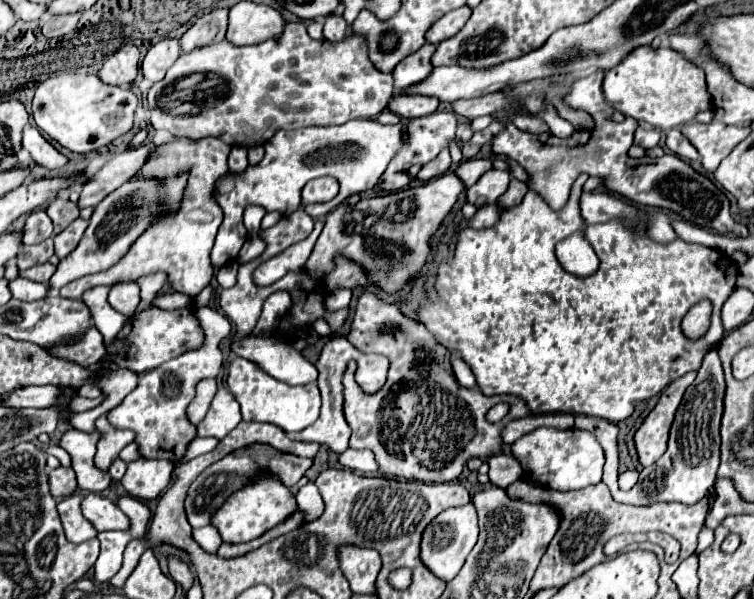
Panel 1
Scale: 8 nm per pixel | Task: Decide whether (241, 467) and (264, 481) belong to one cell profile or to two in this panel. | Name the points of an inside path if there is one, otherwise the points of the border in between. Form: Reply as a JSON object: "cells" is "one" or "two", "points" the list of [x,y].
{"cells":"two","points":[[209,524],[210,517],[218,509],[222,508],[224,501],[261,470],[270,470],[272,473],[278,474],[281,482],[291,488]]}

